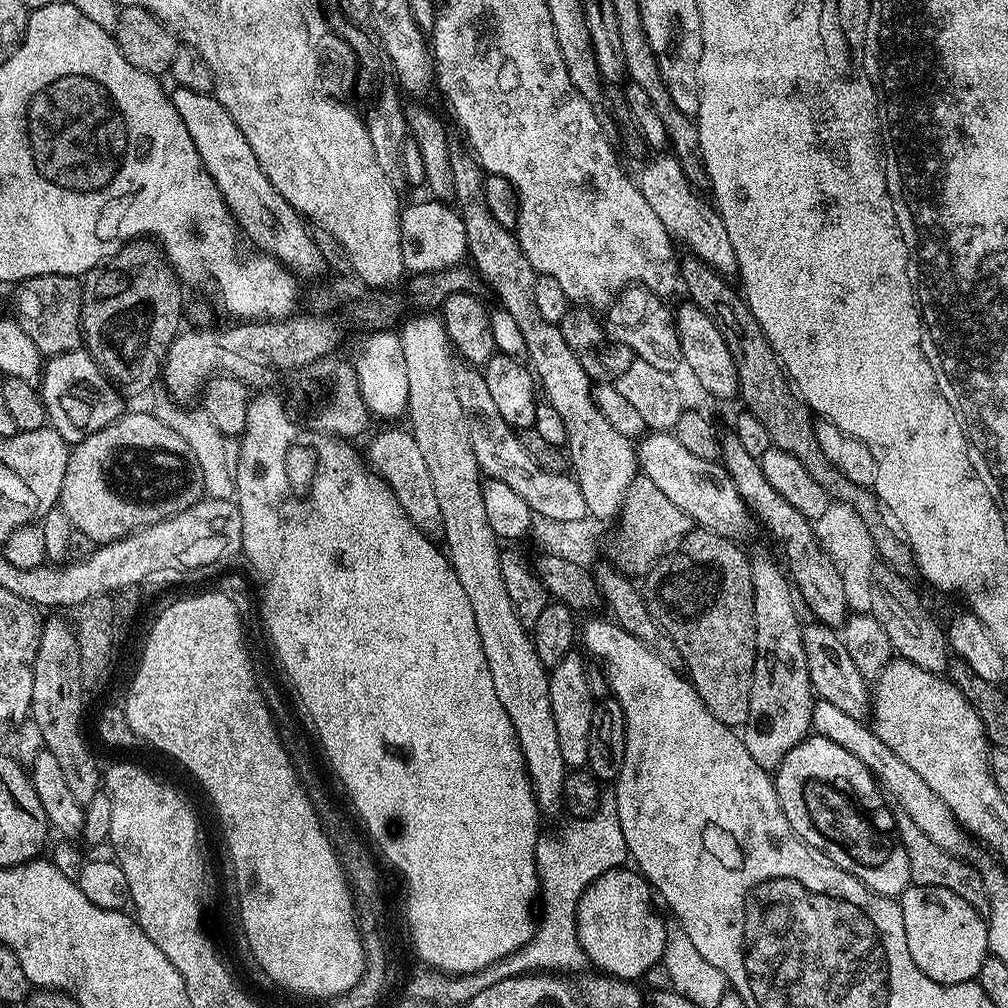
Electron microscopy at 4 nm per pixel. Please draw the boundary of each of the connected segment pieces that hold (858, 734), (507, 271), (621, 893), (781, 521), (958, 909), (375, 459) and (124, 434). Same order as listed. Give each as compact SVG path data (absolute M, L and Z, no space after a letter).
M817 699L812 706L812 732L836 743L837 746L842 746L842 750L848 751L849 754L854 754L854 758L858 758L858 762L862 762L862 766L866 766L872 771L879 787L885 788L896 799L895 807L901 812L910 814L913 822L936 845L942 846L942 850L961 858L971 857L973 841L970 839L969 833L960 827L950 806L946 806L946 802L942 802L942 798L938 798L938 794L934 794L934 790L930 790L928 783L911 766L906 766L906 762L902 762L902 758L898 758L894 754L894 750L890 750L890 746L886 746L886 742L882 742L882 738L878 738L875 727L869 726L864 720L850 718L850 714L838 710L838 706L833 706L831 702Z
M453 151L450 174L454 178L454 204L465 223L467 255L485 285L500 299L499 307L514 318L525 342L525 353L530 371L538 381L543 399L562 417L566 425L566 456L571 471L588 507L587 515L596 522L615 521L619 517L628 488L638 475L638 448L629 437L618 434L598 410L592 397L594 381L582 370L582 362L574 358L574 350L566 346L560 325L546 322L534 306L534 282L538 273L526 262L513 229L504 228L486 206L484 193L485 171L471 151Z
M628 866L602 874L582 894L576 907L576 933L593 969L618 980L636 982L663 961L669 925L652 912L652 896L654 900L648 881Z
M728 430L728 433L723 433L720 446L720 460L724 469L730 474L738 494L746 502L749 511L752 512L759 523L760 520L764 523L769 534L784 547L784 556L788 559L786 572L794 585L795 591L798 593L799 599L801 601L804 599L808 603L809 610L816 615L813 617L819 623L827 624L829 628L835 630L839 629L844 621L848 619L850 611L847 606L845 591L842 588L842 579L839 578L838 570L832 565L831 558L821 548L821 544L816 538L816 529L813 521L807 520L802 514L798 514L798 510L794 510L794 506L790 506L790 502L786 502L786 498L782 498L782 494L778 494L778 490L774 490L774 486L770 486L770 482L766 482L766 474L762 474L762 466L759 459L751 456L746 450L742 450L742 442L738 442L735 431Z
M909 884L905 892L900 893L898 903L902 910L902 922L906 926L906 946L910 946L910 958L934 982L939 984L961 984L967 980L976 980L980 967L989 959L987 919L966 898L958 898L950 890L934 886Z
M388 426L385 432L380 432L368 444L366 459L382 479L388 483L390 490L394 490L394 498L406 510L410 522L418 526L422 535L433 542L444 539L444 519L442 510L438 510L438 497L434 495L434 482L430 482L430 470L426 470L426 458L422 458L422 450L418 442L414 442L411 431Z
M128 410L120 415L115 422L106 425L105 428L98 430L94 434L90 434L81 444L75 445L69 451L66 476L62 478L62 490L60 491L60 503L58 506L66 514L66 518L70 518L70 522L75 531L86 534L86 538L90 538L99 546L109 544L111 540L121 540L123 536L129 536L130 533L136 532L140 528L145 528L148 524L162 522L182 510L194 506L203 496L204 484L202 470L199 469L199 464L190 446L170 426L164 425L151 411L131 412L131 410Z

